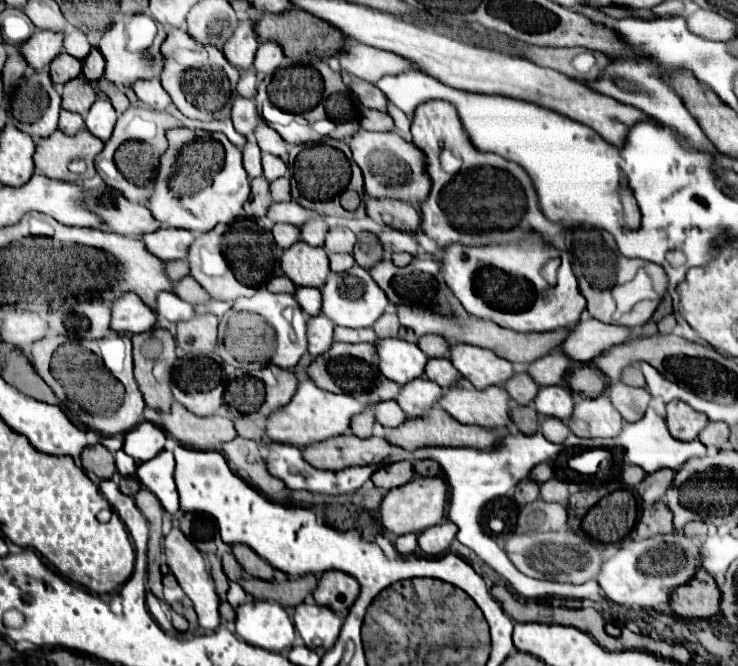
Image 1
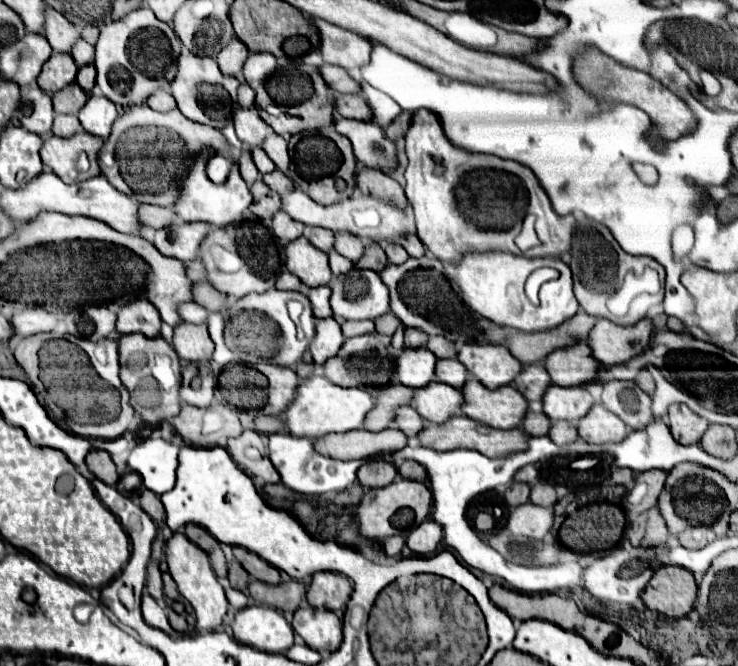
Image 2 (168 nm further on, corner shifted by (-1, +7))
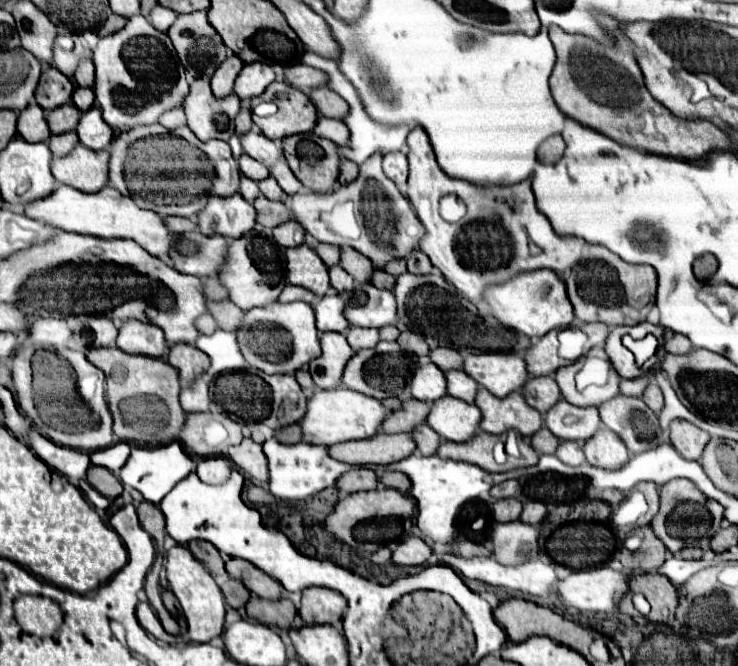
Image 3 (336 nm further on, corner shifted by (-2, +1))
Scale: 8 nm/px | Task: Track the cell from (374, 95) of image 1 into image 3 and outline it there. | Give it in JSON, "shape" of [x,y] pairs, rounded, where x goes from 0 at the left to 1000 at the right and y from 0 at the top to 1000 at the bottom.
{"shape":[[[394,96],[394,99],[386,99],[386,123],[400,129],[402,135],[419,141],[419,135],[424,135],[424,132],[443,129],[446,114],[438,111],[435,105],[427,105],[413,96]]]}

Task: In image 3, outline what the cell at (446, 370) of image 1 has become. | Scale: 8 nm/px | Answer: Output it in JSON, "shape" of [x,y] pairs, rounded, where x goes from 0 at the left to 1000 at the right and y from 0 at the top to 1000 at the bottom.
{"shape":[[[608,556],[603,568],[606,568],[606,592],[622,601],[630,601],[636,607],[644,601],[644,592],[646,592],[644,571],[633,565],[627,556]]]}

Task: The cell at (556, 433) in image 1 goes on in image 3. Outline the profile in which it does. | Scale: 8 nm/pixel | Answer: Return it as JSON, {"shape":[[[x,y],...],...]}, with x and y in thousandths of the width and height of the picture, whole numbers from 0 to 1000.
{"shape":[[[760,664],[755,673],[755,688],[771,700],[785,700],[793,694],[793,682],[785,664]]]}

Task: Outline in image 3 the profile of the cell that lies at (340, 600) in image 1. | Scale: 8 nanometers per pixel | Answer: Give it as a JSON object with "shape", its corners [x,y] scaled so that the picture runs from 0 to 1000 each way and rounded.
{"shape":[[[413,883],[405,922],[416,937],[454,937],[465,928],[470,901],[449,883]]]}

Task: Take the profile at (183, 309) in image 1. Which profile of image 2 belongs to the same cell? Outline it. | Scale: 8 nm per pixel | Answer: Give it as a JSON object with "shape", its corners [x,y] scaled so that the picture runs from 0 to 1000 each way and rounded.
{"shape":[[[266,453],[247,456],[247,462],[241,462],[241,471],[247,474],[249,483],[257,483],[257,486],[279,486],[279,477],[282,477],[282,465]]]}

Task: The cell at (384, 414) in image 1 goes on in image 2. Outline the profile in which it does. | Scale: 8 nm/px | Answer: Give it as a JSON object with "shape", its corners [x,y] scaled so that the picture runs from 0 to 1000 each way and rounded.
{"shape":[[[556,610],[539,613],[539,628],[534,631],[534,640],[542,643],[550,655],[566,655],[577,643],[577,631],[566,625],[566,619]]]}

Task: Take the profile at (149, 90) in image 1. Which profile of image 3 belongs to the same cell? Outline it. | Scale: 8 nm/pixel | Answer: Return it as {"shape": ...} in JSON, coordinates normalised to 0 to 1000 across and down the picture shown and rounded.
{"shape":[[[234,162],[229,168],[224,168],[218,177],[215,177],[215,186],[224,189],[226,195],[237,195],[240,189],[248,189],[251,186],[251,171],[245,162]]]}

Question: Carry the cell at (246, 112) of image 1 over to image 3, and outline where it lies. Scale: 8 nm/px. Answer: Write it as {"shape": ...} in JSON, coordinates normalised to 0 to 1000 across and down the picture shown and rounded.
{"shape":[[[337,195],[335,201],[327,201],[324,210],[327,210],[329,225],[337,234],[343,234],[346,240],[351,240],[351,243],[356,243],[362,249],[370,249],[373,240],[378,237],[381,225],[375,222],[375,216],[370,210],[364,210],[364,207],[359,207],[359,201],[354,201],[351,195]]]}

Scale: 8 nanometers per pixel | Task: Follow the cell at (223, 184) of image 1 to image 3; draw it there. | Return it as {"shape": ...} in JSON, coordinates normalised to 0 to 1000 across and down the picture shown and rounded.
{"shape":[[[321,288],[313,297],[280,297],[280,309],[264,324],[272,351],[327,357],[346,339],[346,312]]]}

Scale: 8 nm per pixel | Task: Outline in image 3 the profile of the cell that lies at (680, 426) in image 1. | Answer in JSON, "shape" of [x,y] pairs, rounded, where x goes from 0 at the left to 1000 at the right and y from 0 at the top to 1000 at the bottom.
{"shape":[[[931,631],[909,634],[909,667],[915,676],[931,691],[947,691],[955,667],[961,664],[961,652]]]}

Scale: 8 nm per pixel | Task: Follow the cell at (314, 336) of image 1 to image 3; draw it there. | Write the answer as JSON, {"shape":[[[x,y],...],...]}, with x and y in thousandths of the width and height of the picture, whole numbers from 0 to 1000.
{"shape":[[[454,498],[435,502],[435,526],[438,532],[419,544],[419,559],[432,583],[449,586],[462,574],[465,553],[481,526],[470,517],[470,508],[465,502]]]}

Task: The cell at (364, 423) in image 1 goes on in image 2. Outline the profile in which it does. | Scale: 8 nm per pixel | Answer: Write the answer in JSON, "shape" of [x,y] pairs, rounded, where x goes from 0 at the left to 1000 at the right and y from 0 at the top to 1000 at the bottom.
{"shape":[[[545,577],[518,583],[509,598],[509,610],[501,616],[501,625],[496,625],[493,643],[501,649],[515,649],[515,646],[531,640],[531,634],[537,628],[537,616],[542,610],[558,607],[558,592],[561,592],[561,586],[550,583]]]}

